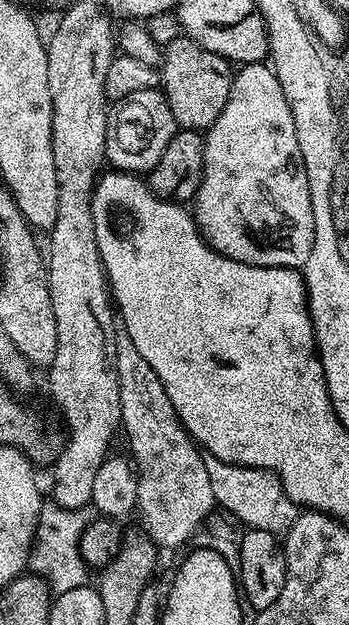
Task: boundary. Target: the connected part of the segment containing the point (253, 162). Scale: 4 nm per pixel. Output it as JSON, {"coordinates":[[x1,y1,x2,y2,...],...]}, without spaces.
{"coordinates":[[266,62,248,63,234,72,231,80,229,101,225,101,225,109,221,109,221,117,208,127,203,141,203,176,193,200,195,224,199,226,199,234,217,253,229,257,233,261,241,261,258,267,293,267,302,269,305,261,309,261,309,249,313,249,313,201,309,201,309,167,301,161,301,149,297,145,297,133,293,125,293,113,289,109,289,101,285,101,285,93,281,89,281,81,277,81,274,70]]}

